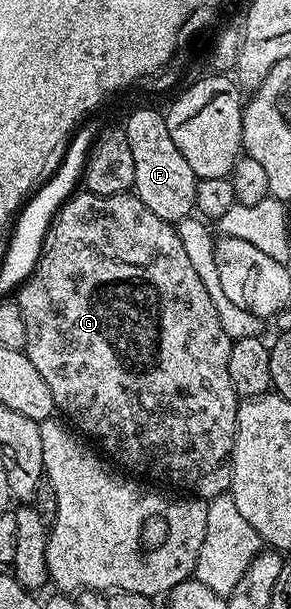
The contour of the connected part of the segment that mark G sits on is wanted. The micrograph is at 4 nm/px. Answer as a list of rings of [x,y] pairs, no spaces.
[[[86,190],[76,191],[53,217],[41,246],[39,261],[31,276],[19,285],[17,299],[25,317],[25,351],[29,362],[33,362],[33,366],[37,366],[37,374],[45,378],[45,386],[49,386],[49,394],[53,394],[56,409],[64,412],[62,415],[84,437],[92,436],[104,453],[111,452],[110,459],[120,469],[148,481],[160,480],[163,484],[184,488],[187,491],[184,493],[194,494],[204,502],[210,502],[230,489],[231,451],[235,445],[237,410],[241,403],[241,397],[233,390],[233,382],[229,378],[229,350],[233,341],[229,334],[225,334],[221,318],[217,318],[217,306],[213,306],[213,298],[209,298],[205,282],[201,282],[197,270],[193,270],[189,263],[189,254],[185,254],[185,246],[181,246],[179,229],[172,221],[157,218],[157,214],[153,214],[140,197],[131,192],[102,196]]]

